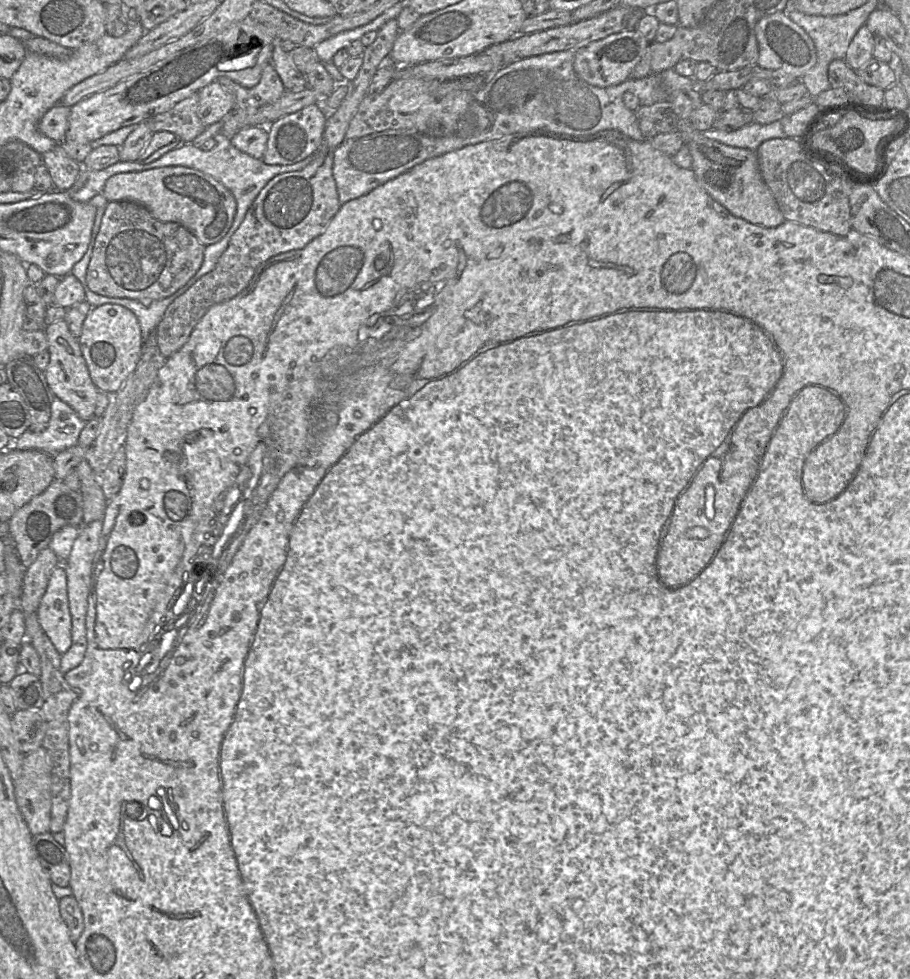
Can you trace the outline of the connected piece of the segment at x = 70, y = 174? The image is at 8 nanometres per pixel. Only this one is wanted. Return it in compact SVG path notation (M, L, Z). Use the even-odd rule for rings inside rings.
M57 143L49 152L42 155L42 163L47 167L53 188L59 191L69 191L82 170L83 166L71 159Z

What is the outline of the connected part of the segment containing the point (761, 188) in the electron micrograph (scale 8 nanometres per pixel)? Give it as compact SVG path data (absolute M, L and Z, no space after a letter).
M677 119L676 130L692 156L692 171L700 186L735 217L762 227L777 227L785 218L759 169L756 151L722 144L704 136L689 120Z

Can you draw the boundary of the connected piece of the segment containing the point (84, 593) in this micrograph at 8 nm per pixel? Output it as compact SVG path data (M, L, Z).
M97 520L81 526L69 558L67 561L61 563L67 575L67 594L72 619L72 644L69 650L61 655L61 665L59 668L64 674L80 665L87 650L86 615L88 609L88 595L94 557L99 549L103 522L104 520Z

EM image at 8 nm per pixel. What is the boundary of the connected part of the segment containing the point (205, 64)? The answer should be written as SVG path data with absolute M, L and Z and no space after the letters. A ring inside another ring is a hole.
M250 17L239 21L72 106L63 142L91 144L122 127L145 122L221 77L252 88L259 83L265 65L271 64L274 40L263 24Z

